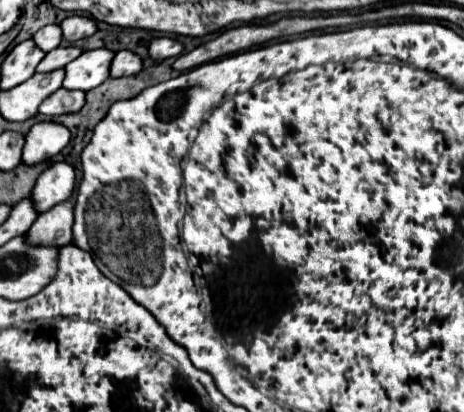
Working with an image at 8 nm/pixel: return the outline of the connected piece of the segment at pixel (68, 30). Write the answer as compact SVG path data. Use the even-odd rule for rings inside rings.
M67 16L63 22L61 22L61 30L63 30L63 38L69 40L69 42L75 42L75 40L81 40L81 38L87 38L91 34L95 34L97 30L97 24L93 18L87 18L87 16Z

